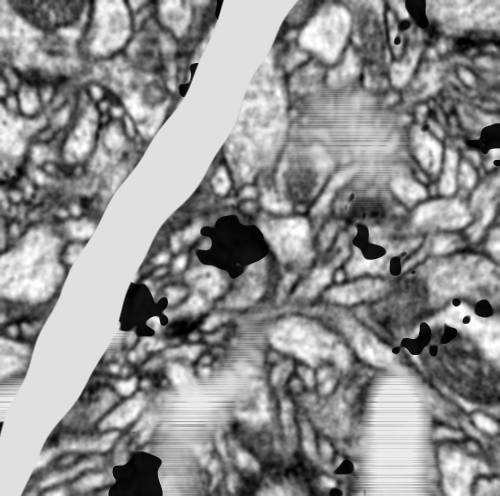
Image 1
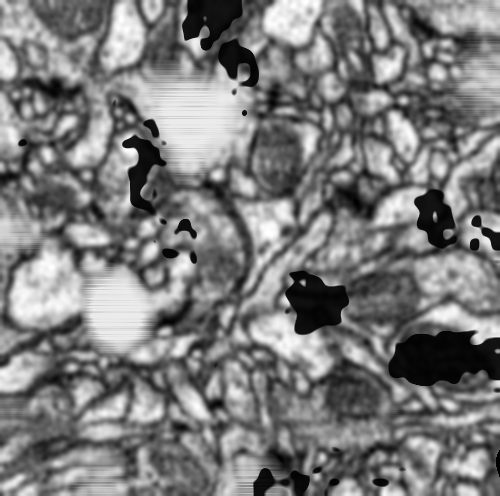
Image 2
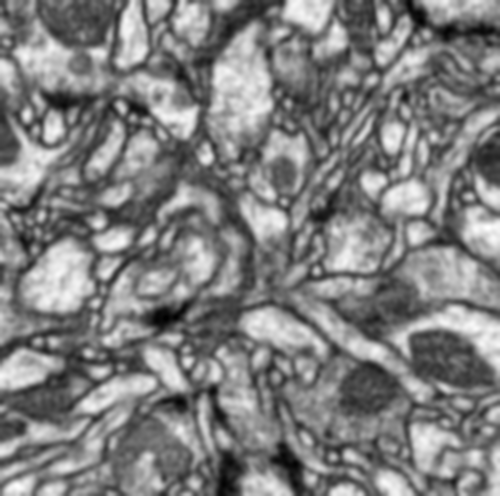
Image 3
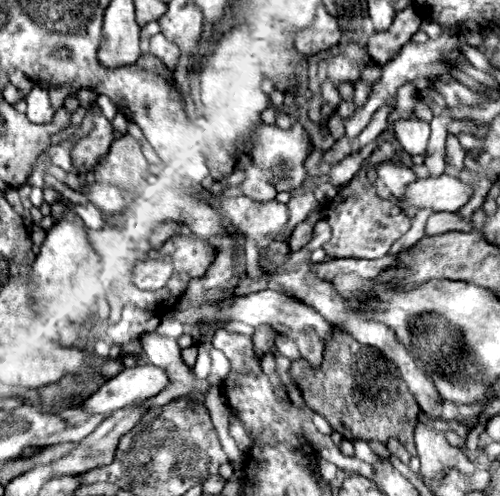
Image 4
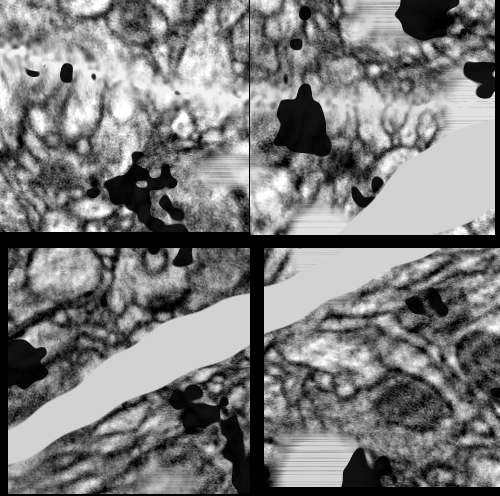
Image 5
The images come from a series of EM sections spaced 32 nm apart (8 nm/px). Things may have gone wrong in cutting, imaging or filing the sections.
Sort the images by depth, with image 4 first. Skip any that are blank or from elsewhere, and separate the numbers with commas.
4, 3, 1, 5, 2

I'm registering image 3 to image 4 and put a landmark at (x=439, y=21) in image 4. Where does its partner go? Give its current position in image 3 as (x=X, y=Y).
(x=431, y=24)

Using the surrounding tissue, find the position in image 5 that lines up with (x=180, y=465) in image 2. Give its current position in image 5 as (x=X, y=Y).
(x=194, y=466)

